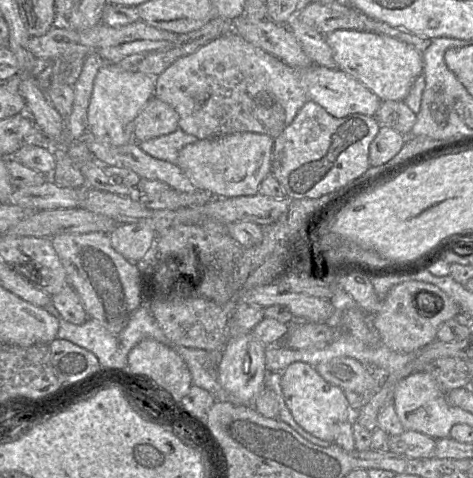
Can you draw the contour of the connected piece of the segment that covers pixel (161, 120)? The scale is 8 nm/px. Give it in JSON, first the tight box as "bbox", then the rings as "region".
{"bbox":[133,97,179,143],"region":[[[152,97],[135,119],[133,141],[139,143],[169,134],[179,127],[179,115],[166,102]]]}

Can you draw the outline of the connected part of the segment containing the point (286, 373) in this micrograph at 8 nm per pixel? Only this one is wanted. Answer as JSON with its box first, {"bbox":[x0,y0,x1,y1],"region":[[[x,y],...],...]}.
{"bbox":[281,362,353,442],"region":[[[293,362],[281,373],[281,388],[285,403],[296,423],[322,440],[334,442],[337,427],[353,420],[344,391],[326,382],[316,368],[304,362]]]}

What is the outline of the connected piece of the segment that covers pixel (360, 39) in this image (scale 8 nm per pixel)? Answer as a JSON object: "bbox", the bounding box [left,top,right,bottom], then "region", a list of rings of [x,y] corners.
{"bbox":[325,29,423,101],"region":[[[342,29],[325,37],[338,69],[359,81],[381,101],[404,101],[416,78],[423,73],[422,53],[395,38]]]}

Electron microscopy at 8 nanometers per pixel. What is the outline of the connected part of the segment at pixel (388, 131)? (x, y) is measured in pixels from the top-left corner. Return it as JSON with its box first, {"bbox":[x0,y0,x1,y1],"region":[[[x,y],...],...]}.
{"bbox":[370,125,405,167],"region":[[[380,125],[378,134],[370,144],[370,167],[379,167],[390,161],[403,147],[405,138],[396,130]]]}

